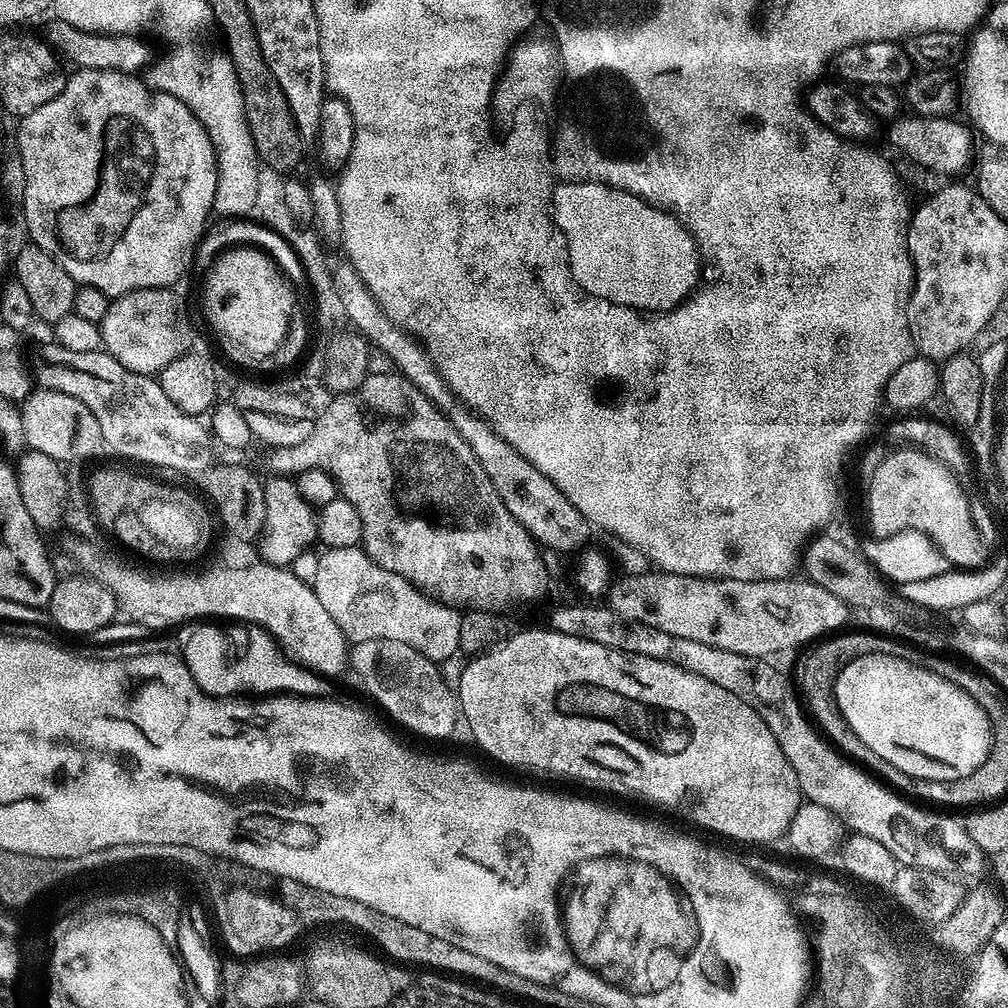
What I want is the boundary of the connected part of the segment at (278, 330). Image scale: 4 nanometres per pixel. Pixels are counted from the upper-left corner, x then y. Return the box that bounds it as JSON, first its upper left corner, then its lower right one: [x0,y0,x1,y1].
[204,246,294,358]

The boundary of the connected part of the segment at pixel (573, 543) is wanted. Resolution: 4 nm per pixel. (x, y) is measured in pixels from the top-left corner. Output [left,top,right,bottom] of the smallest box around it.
[335,266,590,553]

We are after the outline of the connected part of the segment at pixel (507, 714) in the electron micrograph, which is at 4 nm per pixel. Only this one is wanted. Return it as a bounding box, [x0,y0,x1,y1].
[458,628,802,844]

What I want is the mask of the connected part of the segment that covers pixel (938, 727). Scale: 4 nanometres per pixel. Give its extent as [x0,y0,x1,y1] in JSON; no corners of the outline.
[836,654,992,780]

